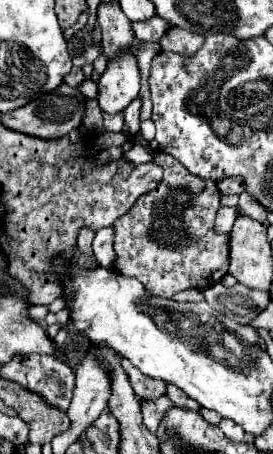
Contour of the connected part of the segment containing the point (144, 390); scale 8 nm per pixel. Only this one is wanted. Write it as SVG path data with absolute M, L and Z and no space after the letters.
M121 360L125 372L129 374L129 380L131 380L131 386L135 390L135 394L139 398L159 398L163 396L163 390L165 390L165 382L161 380L153 380L153 378L147 378L145 374L141 374L137 368L133 368L133 364L129 360Z

